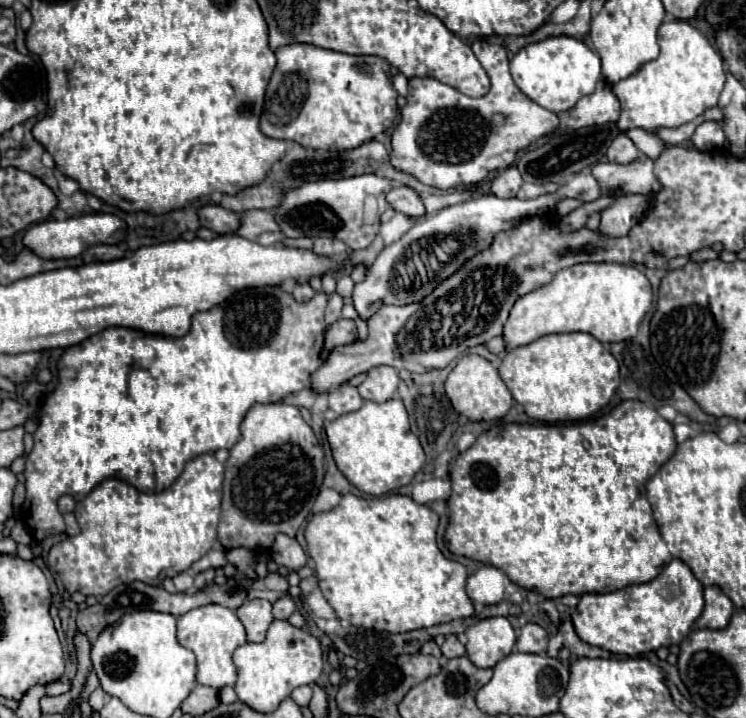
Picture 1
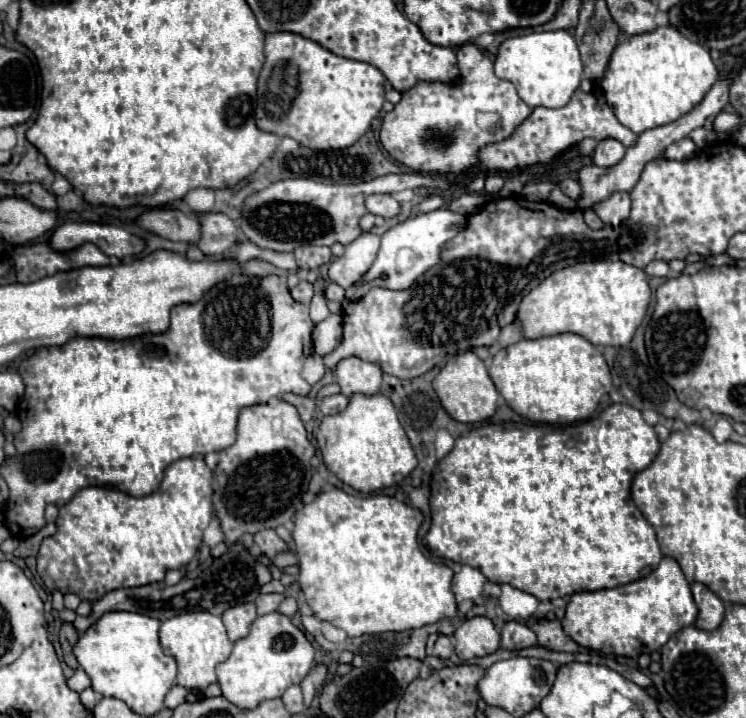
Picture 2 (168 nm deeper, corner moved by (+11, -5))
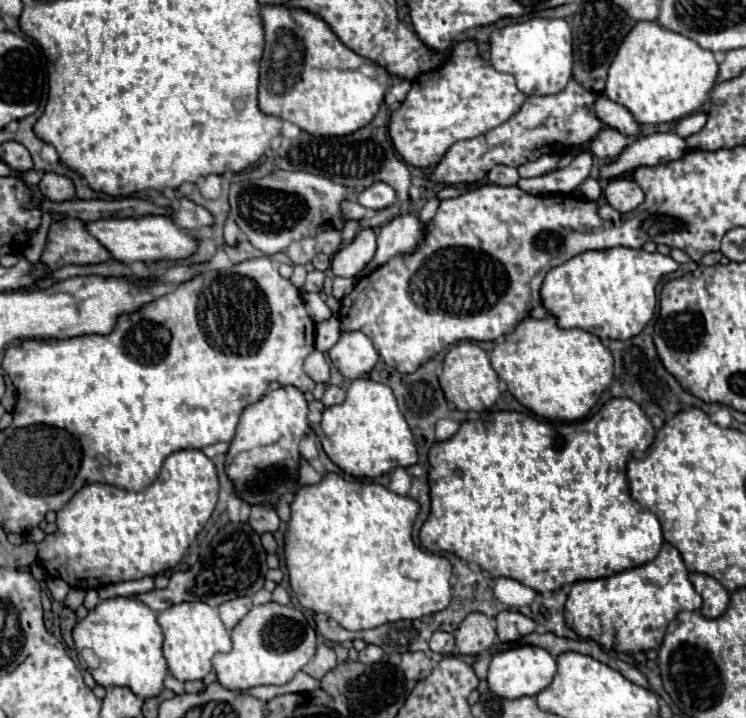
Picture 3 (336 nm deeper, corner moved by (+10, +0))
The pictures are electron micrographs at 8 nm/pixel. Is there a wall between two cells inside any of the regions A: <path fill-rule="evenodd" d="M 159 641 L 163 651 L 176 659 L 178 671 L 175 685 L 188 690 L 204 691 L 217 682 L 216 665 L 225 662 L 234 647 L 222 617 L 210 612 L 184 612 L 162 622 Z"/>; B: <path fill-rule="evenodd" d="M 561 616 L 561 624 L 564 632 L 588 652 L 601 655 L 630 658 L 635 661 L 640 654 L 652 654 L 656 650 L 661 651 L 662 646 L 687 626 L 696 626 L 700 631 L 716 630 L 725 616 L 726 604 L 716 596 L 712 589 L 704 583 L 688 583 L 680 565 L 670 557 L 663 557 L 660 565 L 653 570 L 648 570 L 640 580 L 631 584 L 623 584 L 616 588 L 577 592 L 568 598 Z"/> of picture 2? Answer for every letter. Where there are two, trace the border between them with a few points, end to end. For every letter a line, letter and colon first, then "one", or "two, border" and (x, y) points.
A: one
B: two, border (691, 583), (691, 595), (697, 608), (697, 615), (693, 624)

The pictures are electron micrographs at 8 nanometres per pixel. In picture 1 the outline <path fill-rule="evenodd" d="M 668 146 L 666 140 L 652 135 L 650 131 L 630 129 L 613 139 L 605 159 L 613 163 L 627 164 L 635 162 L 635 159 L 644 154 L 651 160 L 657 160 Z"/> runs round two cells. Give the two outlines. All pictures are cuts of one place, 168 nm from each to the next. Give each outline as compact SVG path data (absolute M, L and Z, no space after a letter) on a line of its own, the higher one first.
M630 129L625 134L635 143L639 152L647 155L651 160L657 160L669 146L666 140L661 140L660 137L652 135L652 132L644 129Z
M625 133L617 135L606 151L606 160L613 163L627 164L635 162L642 153Z

